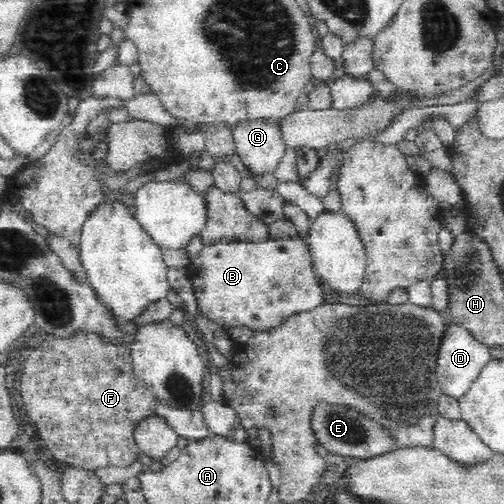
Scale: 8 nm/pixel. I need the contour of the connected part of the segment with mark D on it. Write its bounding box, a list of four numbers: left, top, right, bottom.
[435,320,490,399]

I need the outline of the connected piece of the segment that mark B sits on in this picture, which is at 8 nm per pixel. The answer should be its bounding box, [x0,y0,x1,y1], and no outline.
[187,234,334,330]

